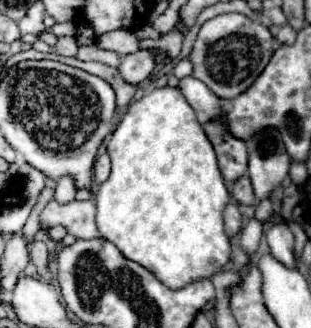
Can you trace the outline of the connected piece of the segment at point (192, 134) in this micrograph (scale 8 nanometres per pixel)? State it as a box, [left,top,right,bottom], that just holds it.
[96,88,230,288]

